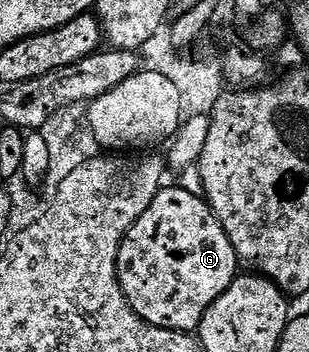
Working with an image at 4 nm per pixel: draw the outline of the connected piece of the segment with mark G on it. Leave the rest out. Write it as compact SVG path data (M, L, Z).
M161 186L150 209L138 217L137 223L120 242L117 279L126 301L140 319L162 329L192 333L199 328L202 317L206 317L206 309L230 289L238 274L238 260L234 245L230 237L226 237L226 229L222 229L208 200L184 187L168 186Z

